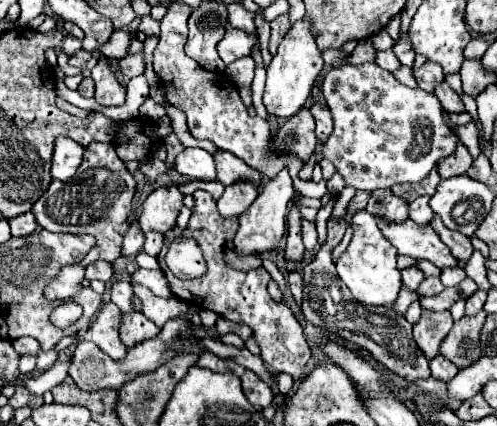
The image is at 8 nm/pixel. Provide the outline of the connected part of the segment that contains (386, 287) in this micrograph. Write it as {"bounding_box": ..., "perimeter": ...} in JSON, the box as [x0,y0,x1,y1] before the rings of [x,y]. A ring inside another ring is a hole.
{"bounding_box":[336,210,402,306],"perimeter":[[[364,210],[354,214],[352,228],[354,228],[354,236],[348,248],[344,250],[344,254],[336,262],[340,280],[348,286],[348,290],[358,302],[372,306],[392,306],[402,288],[400,270],[396,268],[396,256],[398,256],[396,248],[384,238],[376,220]]]}

